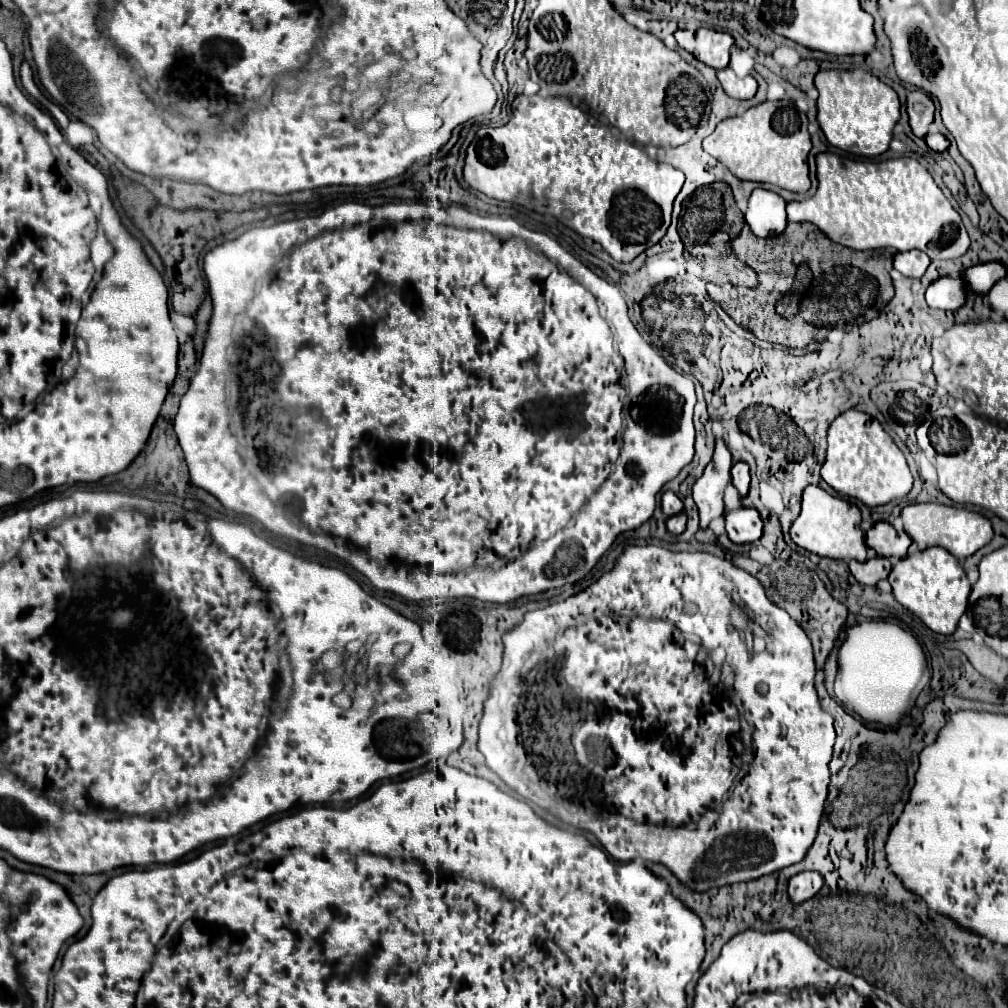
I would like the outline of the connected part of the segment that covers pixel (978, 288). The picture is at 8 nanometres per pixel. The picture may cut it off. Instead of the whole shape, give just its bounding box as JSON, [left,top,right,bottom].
[960,263,1006,295]

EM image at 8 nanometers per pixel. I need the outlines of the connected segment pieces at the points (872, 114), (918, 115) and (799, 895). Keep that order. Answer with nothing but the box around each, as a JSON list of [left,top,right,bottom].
[[814,69,900,157],[906,91,934,137],[788,871,822,903]]

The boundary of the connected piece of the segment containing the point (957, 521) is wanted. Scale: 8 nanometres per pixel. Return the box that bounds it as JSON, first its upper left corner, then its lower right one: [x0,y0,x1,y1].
[902,503,992,559]

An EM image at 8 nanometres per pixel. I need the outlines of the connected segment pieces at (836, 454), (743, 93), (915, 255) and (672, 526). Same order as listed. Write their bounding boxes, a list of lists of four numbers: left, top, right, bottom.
[[822,409,914,507],[716,69,758,99],[894,251,930,279],[666,513,686,535]]

